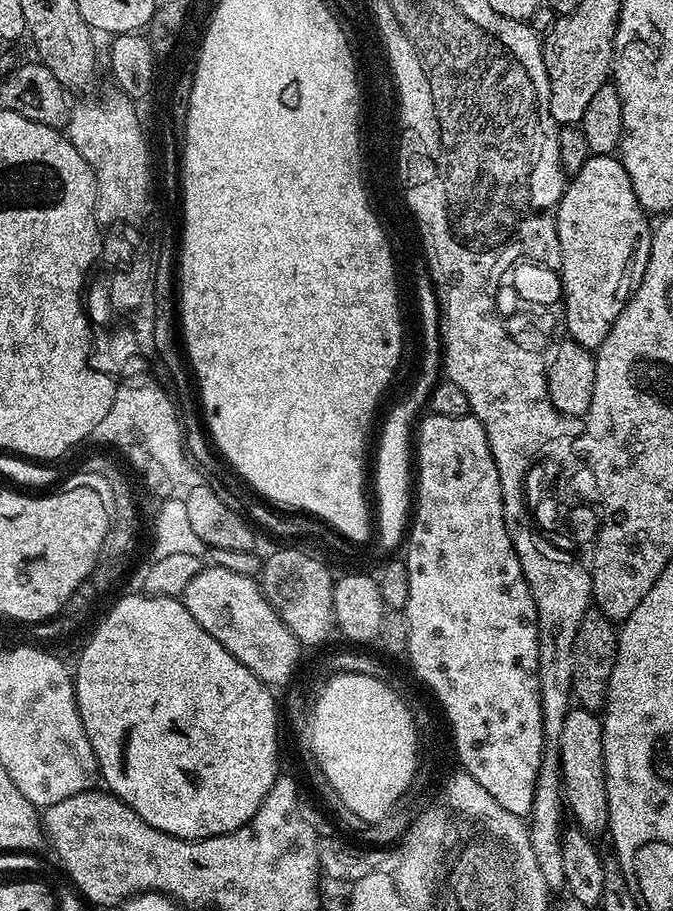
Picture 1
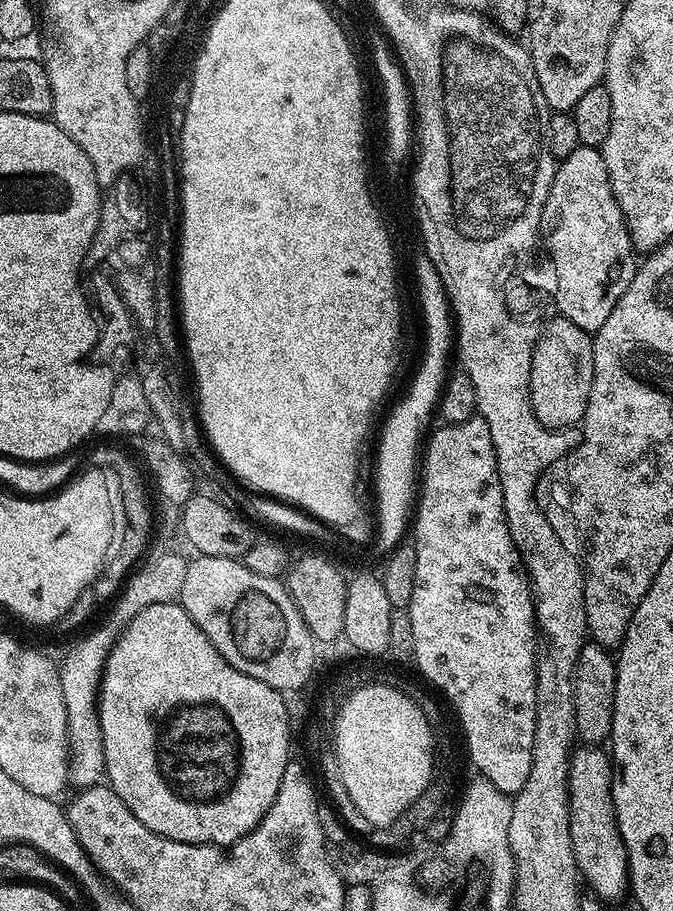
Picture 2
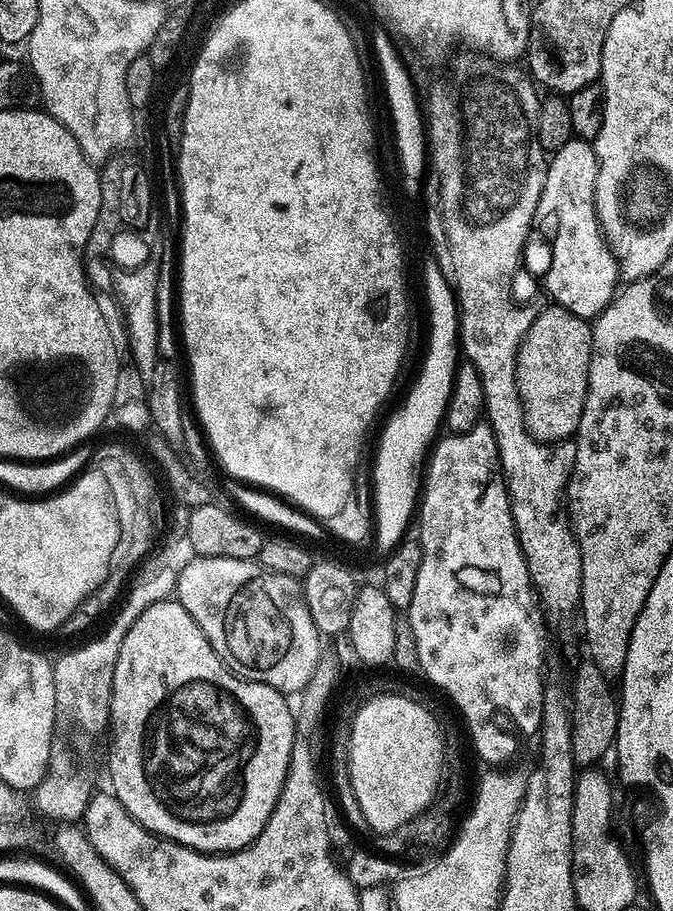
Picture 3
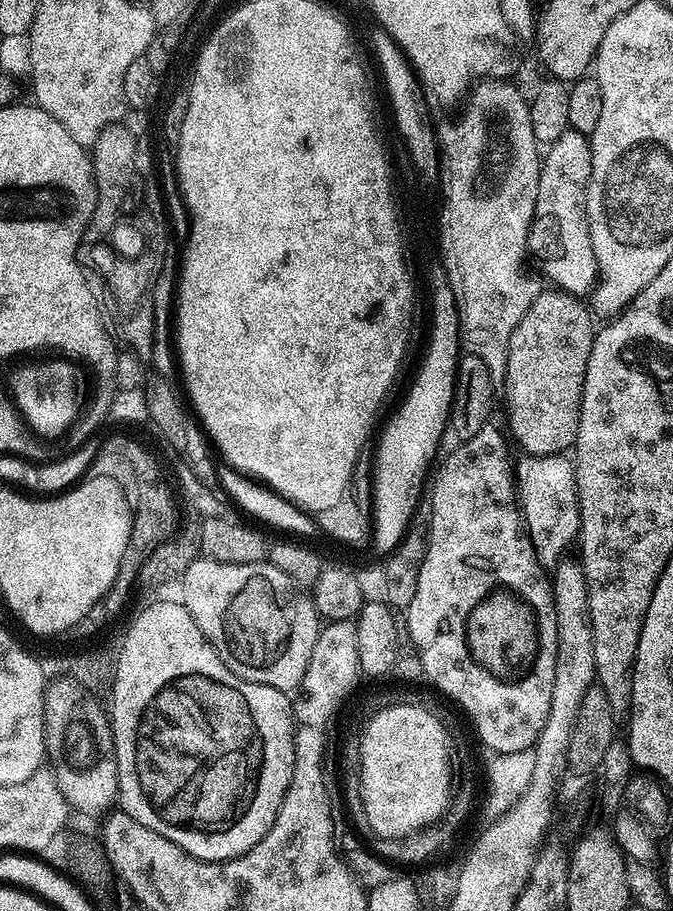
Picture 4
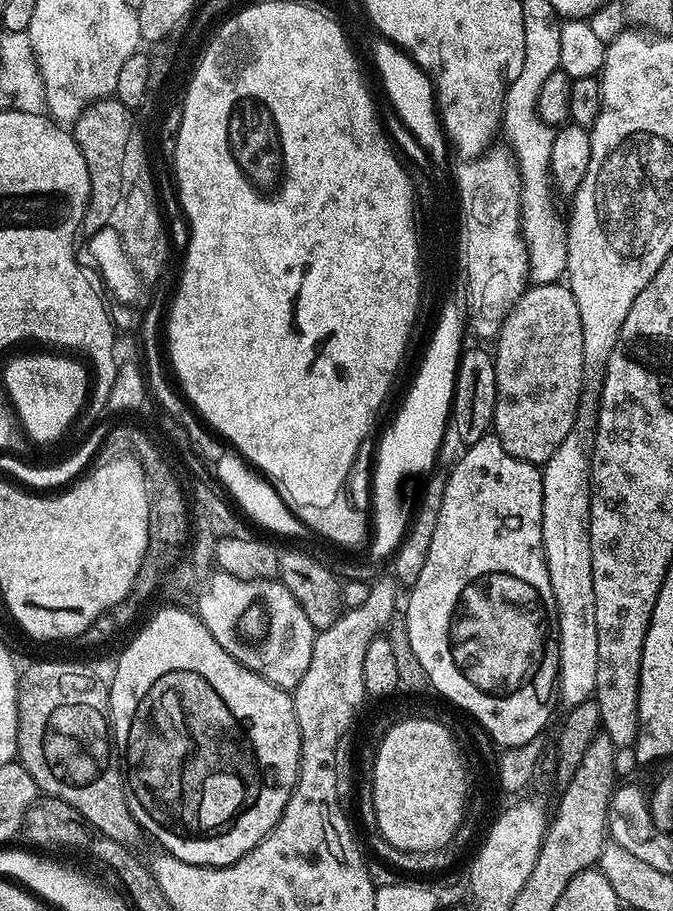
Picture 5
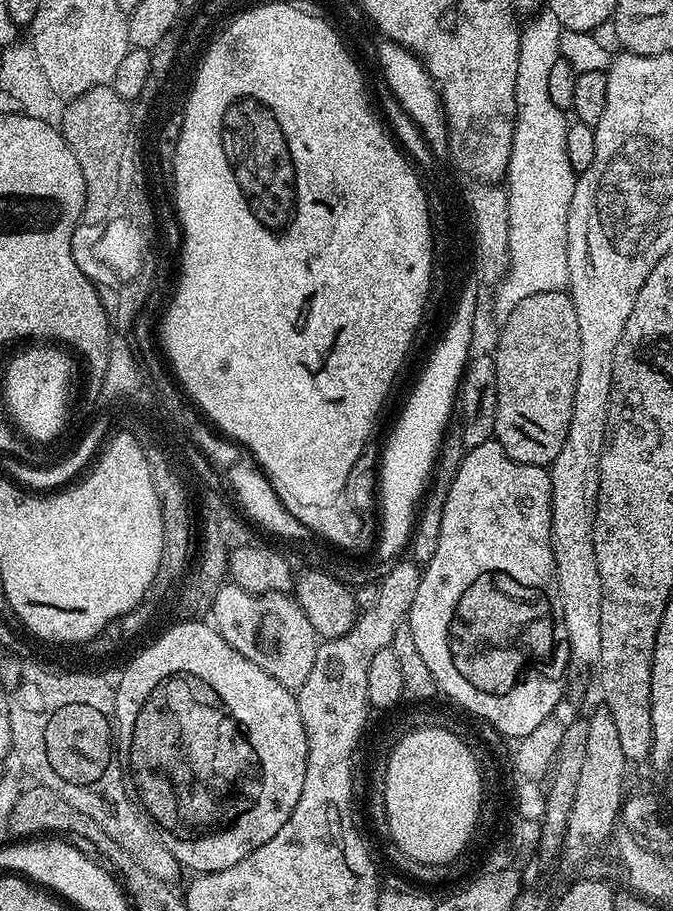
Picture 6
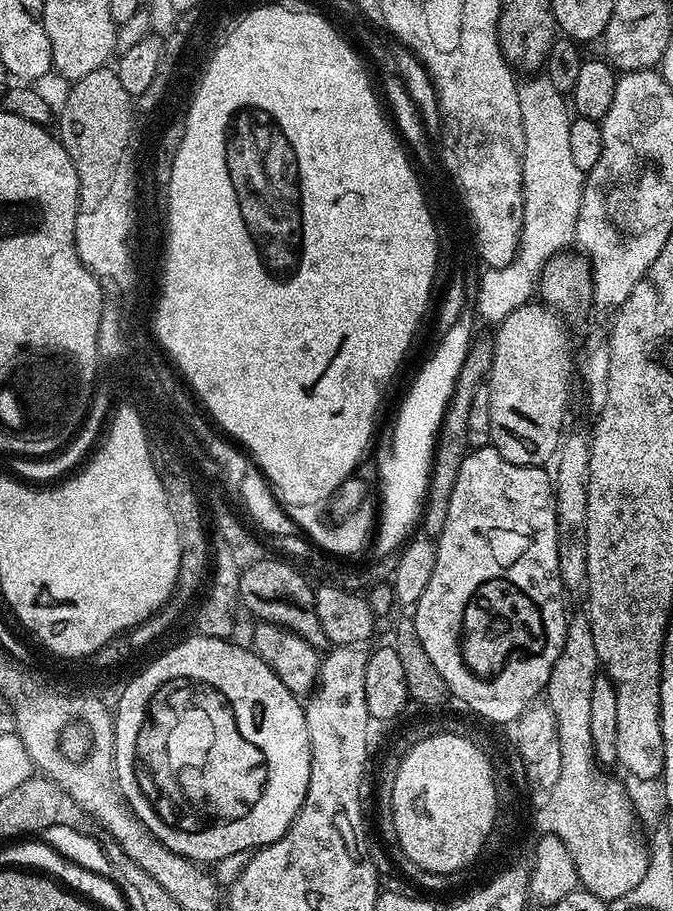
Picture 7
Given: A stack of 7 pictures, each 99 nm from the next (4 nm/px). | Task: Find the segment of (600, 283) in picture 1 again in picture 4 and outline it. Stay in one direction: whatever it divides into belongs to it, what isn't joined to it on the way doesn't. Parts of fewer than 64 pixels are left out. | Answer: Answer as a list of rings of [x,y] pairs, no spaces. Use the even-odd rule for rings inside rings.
[[[568,128],[553,144],[547,145],[540,162],[540,177],[538,178],[538,198],[536,199],[535,227],[556,230],[556,246],[544,264],[544,272],[553,280],[555,287],[561,292],[569,292],[572,296],[581,298],[591,293],[598,278],[594,246],[590,246],[590,230],[586,214],[586,194],[592,169],[592,146],[589,137],[581,132]]]

